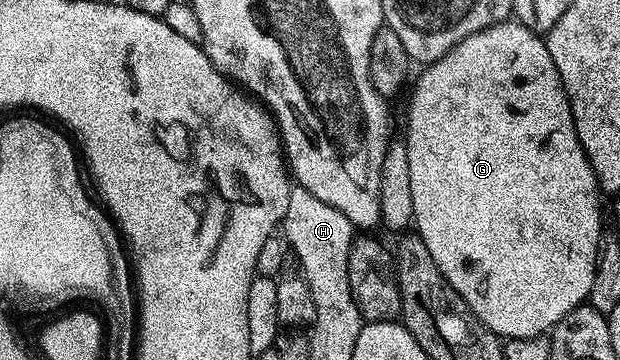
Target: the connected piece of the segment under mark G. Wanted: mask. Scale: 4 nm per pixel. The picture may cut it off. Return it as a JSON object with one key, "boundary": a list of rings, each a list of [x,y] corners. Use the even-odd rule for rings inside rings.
{"boundary":[[[517,21],[497,23],[488,29],[480,29],[480,33],[472,33],[472,37],[464,37],[464,41],[460,41],[451,51],[444,53],[444,57],[440,57],[434,63],[429,64],[423,71],[426,72],[418,80],[416,80],[417,78],[413,80],[413,83],[415,82],[414,92],[410,95],[410,108],[406,111],[406,140],[404,140],[404,146],[408,153],[408,177],[412,177],[413,226],[416,228],[416,233],[422,238],[424,245],[428,245],[428,253],[432,253],[432,261],[436,261],[436,265],[440,269],[442,276],[448,281],[448,285],[452,285],[452,289],[456,289],[456,293],[460,293],[460,297],[472,309],[474,316],[489,331],[493,331],[495,335],[505,337],[506,339],[536,337],[537,335],[547,334],[565,315],[572,313],[589,300],[593,289],[594,275],[597,272],[599,248],[603,242],[604,235],[602,235],[602,203],[598,200],[598,195],[600,196],[598,176],[594,174],[592,165],[586,156],[586,150],[582,148],[578,135],[574,132],[570,102],[566,96],[564,85],[560,81],[560,73],[556,73],[556,65],[552,65],[552,53],[548,53],[546,40],[539,32],[530,31],[524,24]]]}

